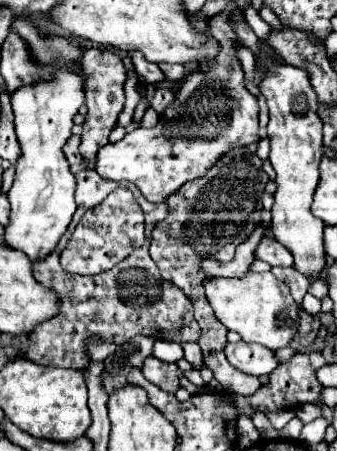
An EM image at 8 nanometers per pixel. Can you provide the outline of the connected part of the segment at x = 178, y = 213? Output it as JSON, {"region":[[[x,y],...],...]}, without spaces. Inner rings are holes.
{"region":[[[242,148],[232,150],[231,155],[227,153],[223,159],[219,159],[219,163],[209,167],[203,177],[187,181],[185,185],[179,187],[179,191],[167,197],[169,213],[163,221],[155,225],[151,233],[151,257],[155,259],[155,263],[159,263],[159,271],[163,279],[175,283],[191,299],[195,307],[195,319],[201,327],[199,347],[203,349],[203,361],[213,371],[223,391],[251,395],[261,387],[261,383],[257,377],[235,369],[227,361],[223,353],[223,347],[227,343],[227,337],[225,337],[227,329],[223,327],[223,323],[215,319],[207,303],[207,297],[203,291],[203,279],[207,279],[207,275],[199,271],[201,257],[231,261],[235,255],[235,249],[243,241],[247,241],[247,237],[261,223],[261,209],[263,209],[261,197],[263,197],[265,185],[271,179],[263,171],[263,159],[259,159],[255,153],[242,155]],[[211,223],[225,223],[225,227],[211,227]]]}

